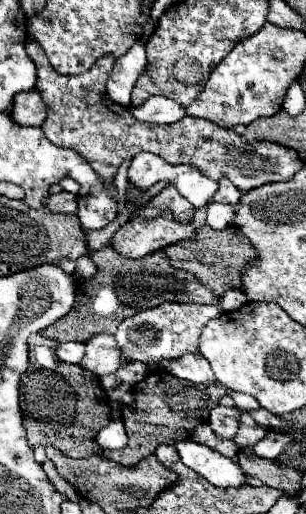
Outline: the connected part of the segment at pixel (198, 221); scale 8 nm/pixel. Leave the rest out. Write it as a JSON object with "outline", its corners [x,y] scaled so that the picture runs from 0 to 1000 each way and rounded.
{"outline":[[[415,356],[415,399],[435,399],[435,411],[428,411],[422,430],[389,442],[389,449],[376,453],[376,461],[363,469],[363,477],[376,481],[376,488],[389,488],[408,500],[448,504],[448,500],[474,500],[474,496],[487,496],[500,488],[539,484],[546,477],[565,477],[565,473],[578,473],[592,465],[631,461],[631,453],[676,434],[676,403],[683,399],[663,399],[663,403],[637,407],[631,430],[618,430],[618,438],[592,438],[585,430],[565,430],[565,422],[552,422],[552,414],[526,414],[526,422],[507,422],[507,426],[474,426],[474,422],[454,418],[454,411],[480,403],[474,395],[461,395],[467,379],[474,379],[474,372],[448,368],[435,356]]]}

